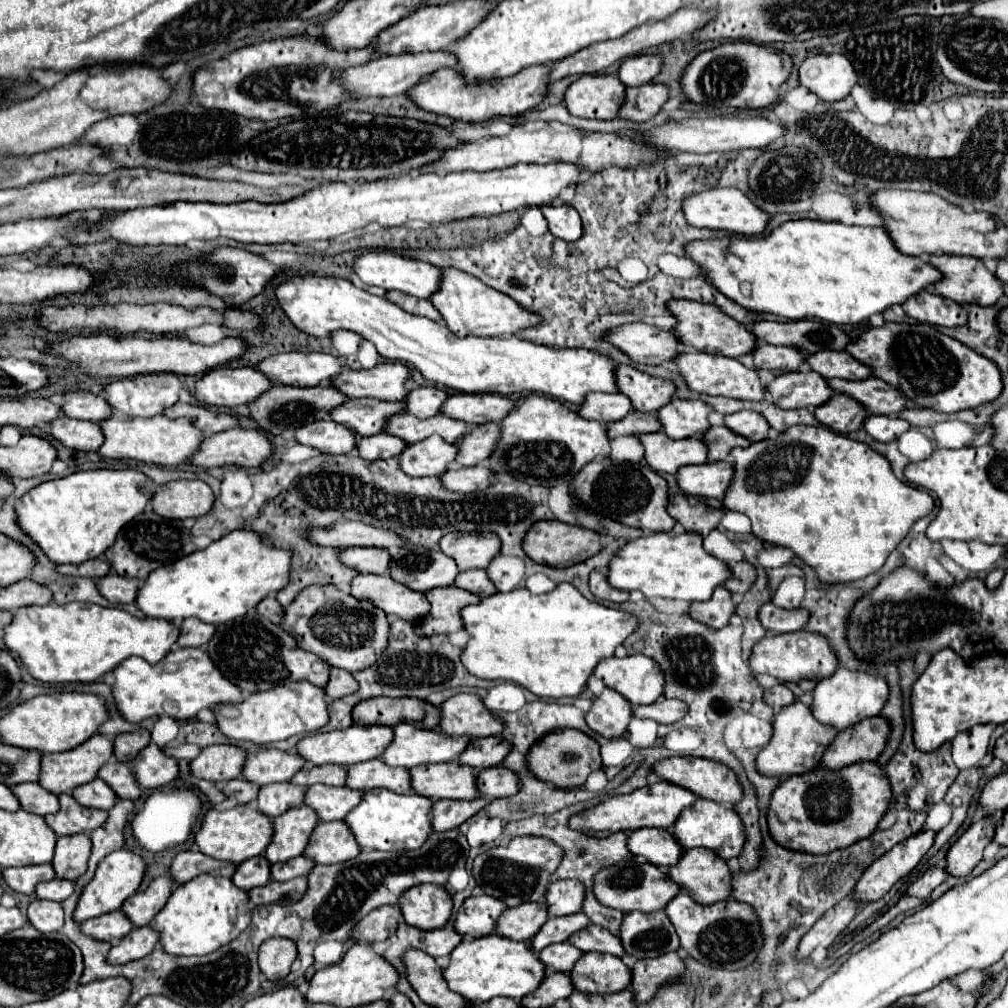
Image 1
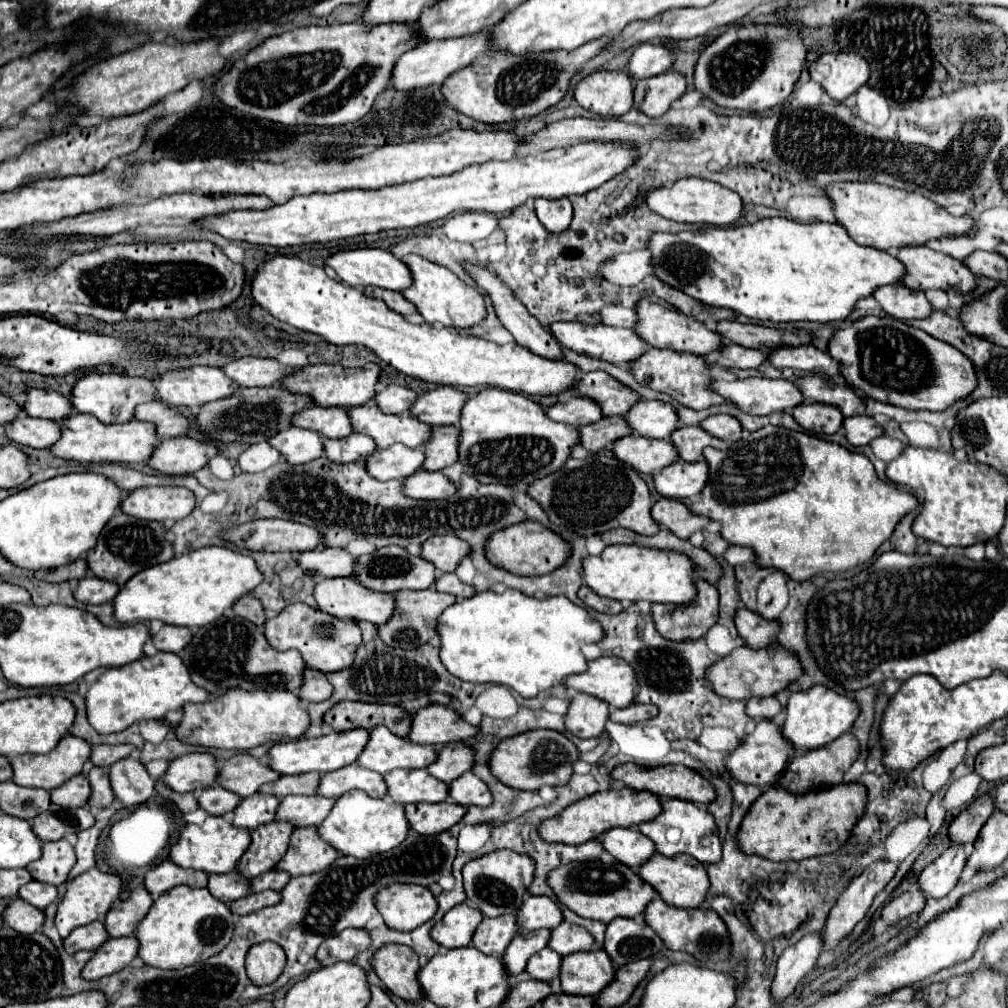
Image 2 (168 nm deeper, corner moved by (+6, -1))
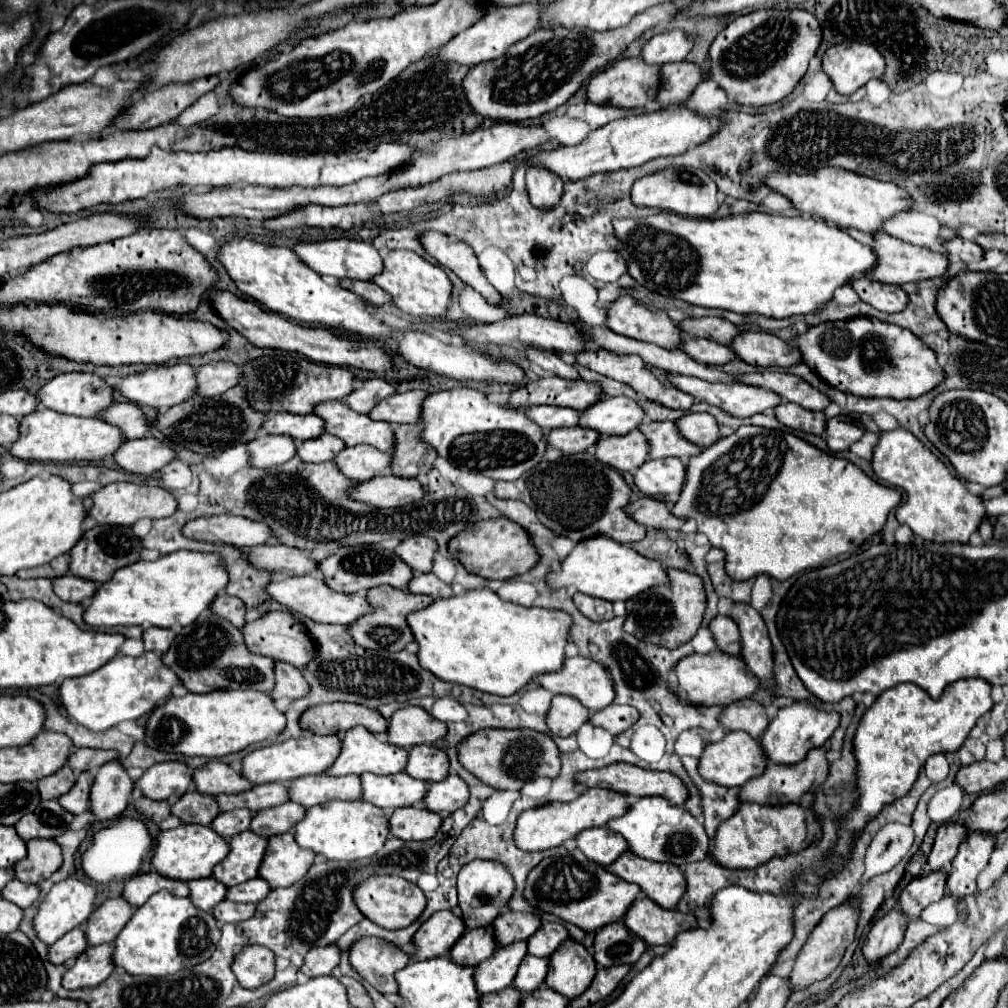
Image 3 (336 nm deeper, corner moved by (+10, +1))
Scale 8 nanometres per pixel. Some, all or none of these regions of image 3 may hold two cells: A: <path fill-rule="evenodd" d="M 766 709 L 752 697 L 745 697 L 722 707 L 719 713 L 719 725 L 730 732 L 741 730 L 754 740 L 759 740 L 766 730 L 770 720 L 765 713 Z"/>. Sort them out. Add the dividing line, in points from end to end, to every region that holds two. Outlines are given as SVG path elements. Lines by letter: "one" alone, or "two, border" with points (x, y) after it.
A: one

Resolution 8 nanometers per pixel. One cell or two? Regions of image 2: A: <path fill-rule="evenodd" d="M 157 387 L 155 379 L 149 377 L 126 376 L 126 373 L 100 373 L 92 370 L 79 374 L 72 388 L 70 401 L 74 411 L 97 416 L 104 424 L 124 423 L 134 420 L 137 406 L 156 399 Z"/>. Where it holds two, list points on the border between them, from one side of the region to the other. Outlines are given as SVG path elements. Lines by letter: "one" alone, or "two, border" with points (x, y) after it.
A: one

